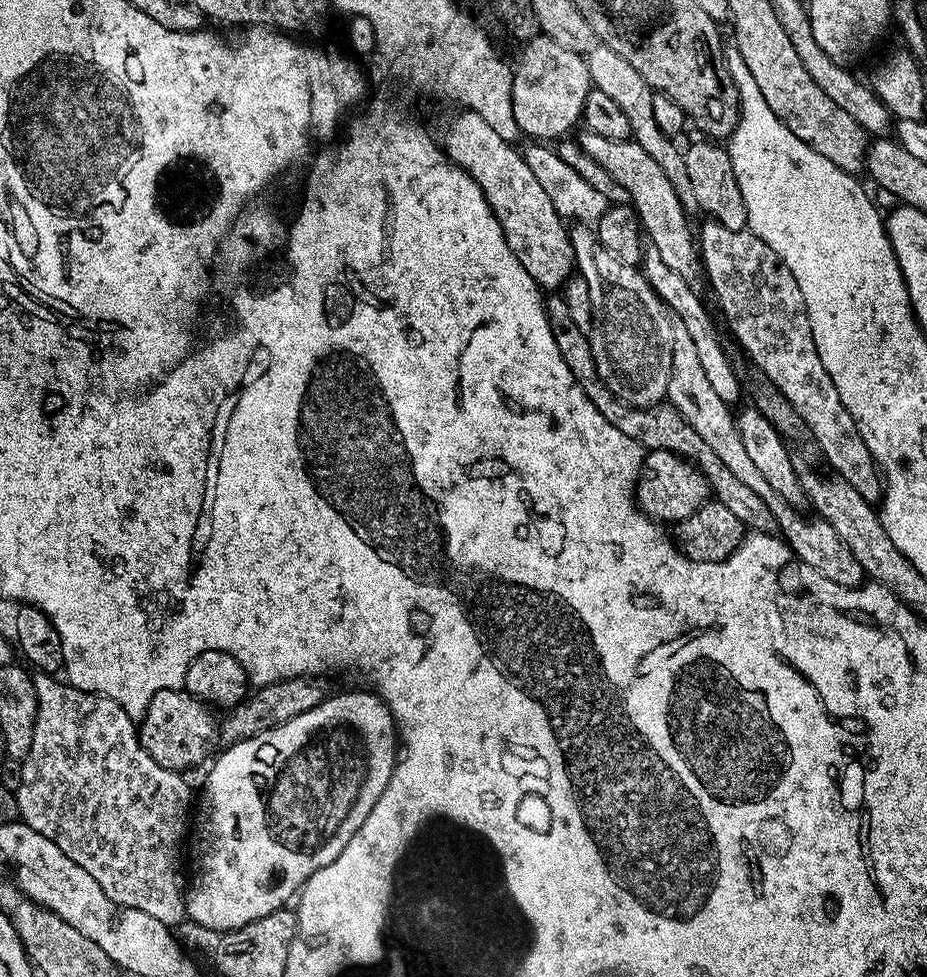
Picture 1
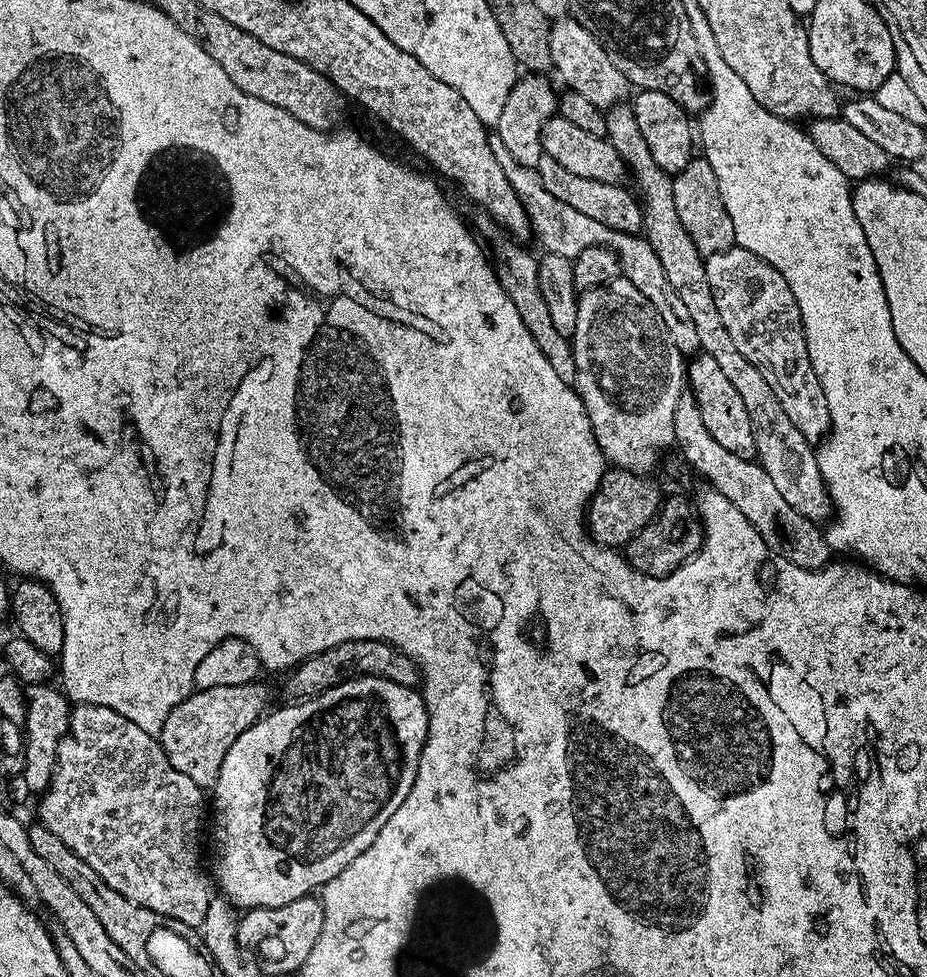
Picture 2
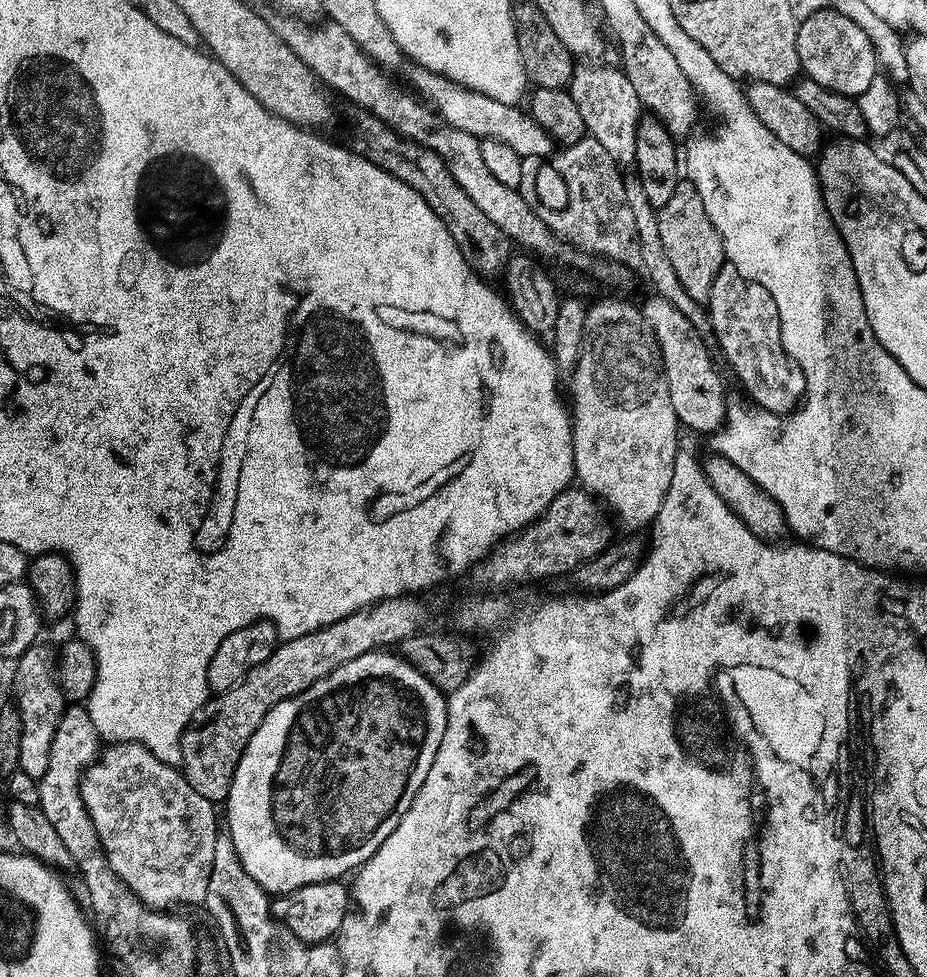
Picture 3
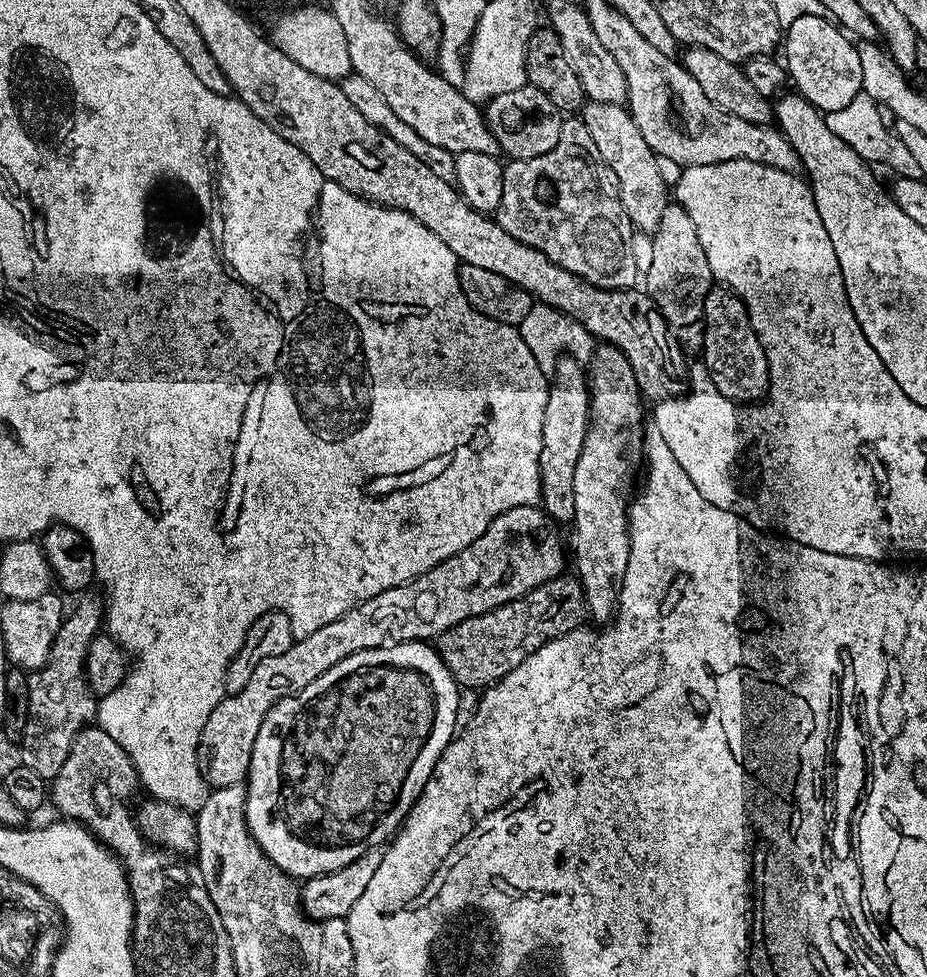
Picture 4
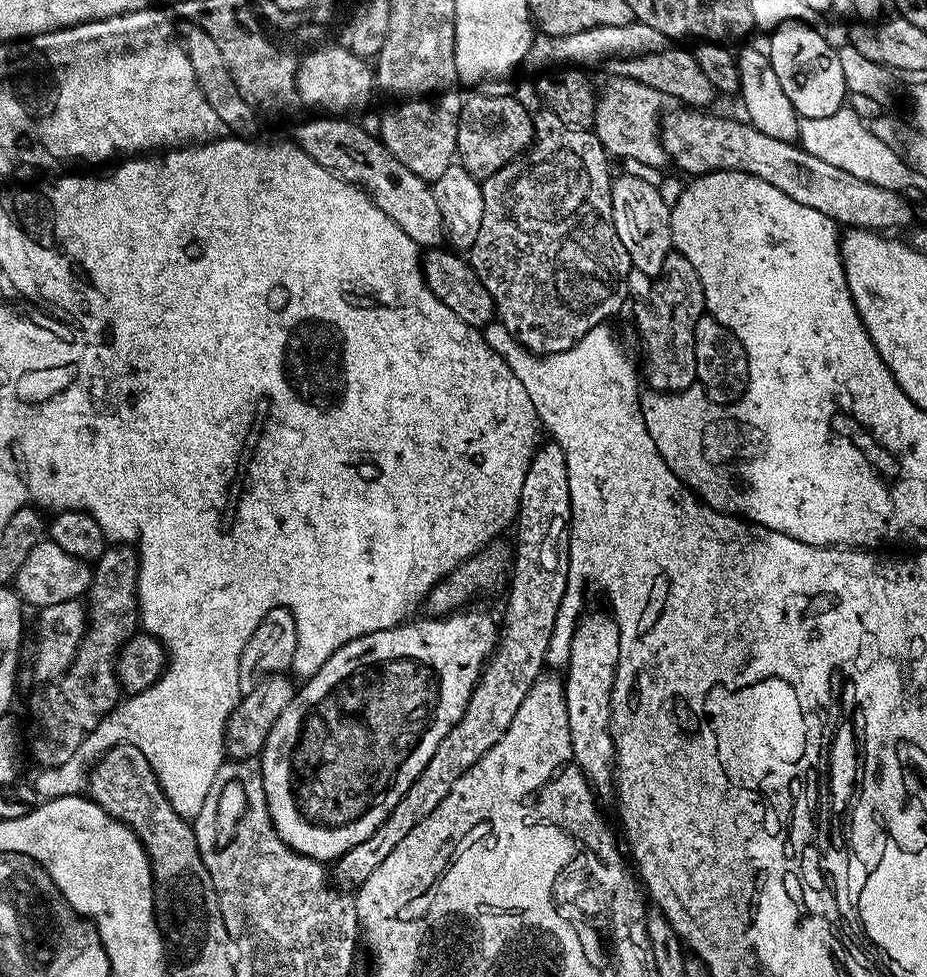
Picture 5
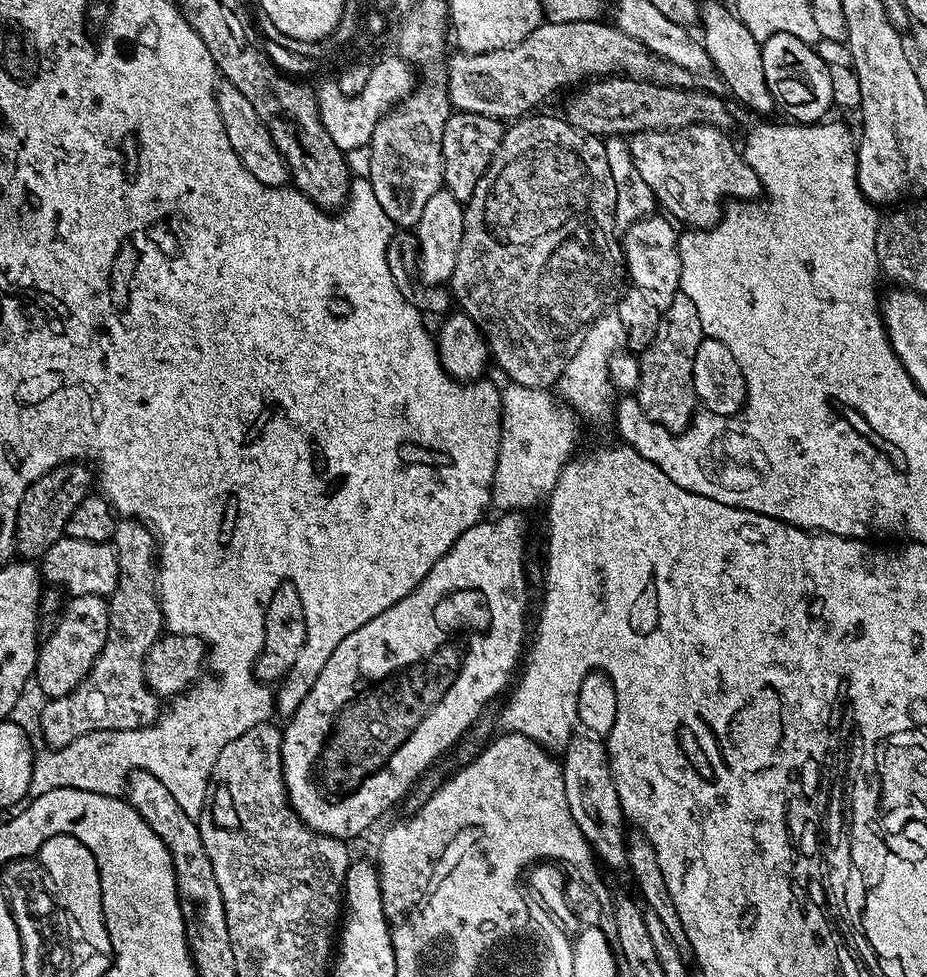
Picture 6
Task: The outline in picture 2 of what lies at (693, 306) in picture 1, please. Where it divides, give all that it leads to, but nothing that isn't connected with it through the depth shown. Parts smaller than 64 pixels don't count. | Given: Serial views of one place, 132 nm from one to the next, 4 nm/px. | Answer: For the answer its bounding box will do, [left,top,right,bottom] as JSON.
[603,230,701,358]

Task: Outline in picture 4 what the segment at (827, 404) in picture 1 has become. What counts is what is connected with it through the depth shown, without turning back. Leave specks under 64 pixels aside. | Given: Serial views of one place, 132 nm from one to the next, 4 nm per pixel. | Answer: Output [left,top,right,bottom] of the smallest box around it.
[702,286,768,402]

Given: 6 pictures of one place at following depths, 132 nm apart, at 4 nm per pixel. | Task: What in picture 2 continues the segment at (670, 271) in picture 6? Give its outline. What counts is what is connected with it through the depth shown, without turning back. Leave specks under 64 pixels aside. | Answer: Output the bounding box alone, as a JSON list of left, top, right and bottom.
[550,18,630,110]

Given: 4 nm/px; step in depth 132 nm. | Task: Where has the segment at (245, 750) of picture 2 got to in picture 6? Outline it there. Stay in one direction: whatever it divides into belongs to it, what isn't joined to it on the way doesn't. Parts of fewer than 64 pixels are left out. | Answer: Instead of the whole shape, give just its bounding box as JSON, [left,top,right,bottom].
[282,510,528,842]

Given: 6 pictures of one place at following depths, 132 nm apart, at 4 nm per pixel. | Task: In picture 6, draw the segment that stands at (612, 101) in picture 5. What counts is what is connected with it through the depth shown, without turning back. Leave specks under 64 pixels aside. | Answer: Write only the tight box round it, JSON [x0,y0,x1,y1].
[627,124,761,230]

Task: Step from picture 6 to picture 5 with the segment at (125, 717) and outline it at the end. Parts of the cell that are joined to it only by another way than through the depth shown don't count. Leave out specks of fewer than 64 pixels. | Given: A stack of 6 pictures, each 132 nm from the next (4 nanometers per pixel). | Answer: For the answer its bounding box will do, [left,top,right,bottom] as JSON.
[26,543,140,768]

